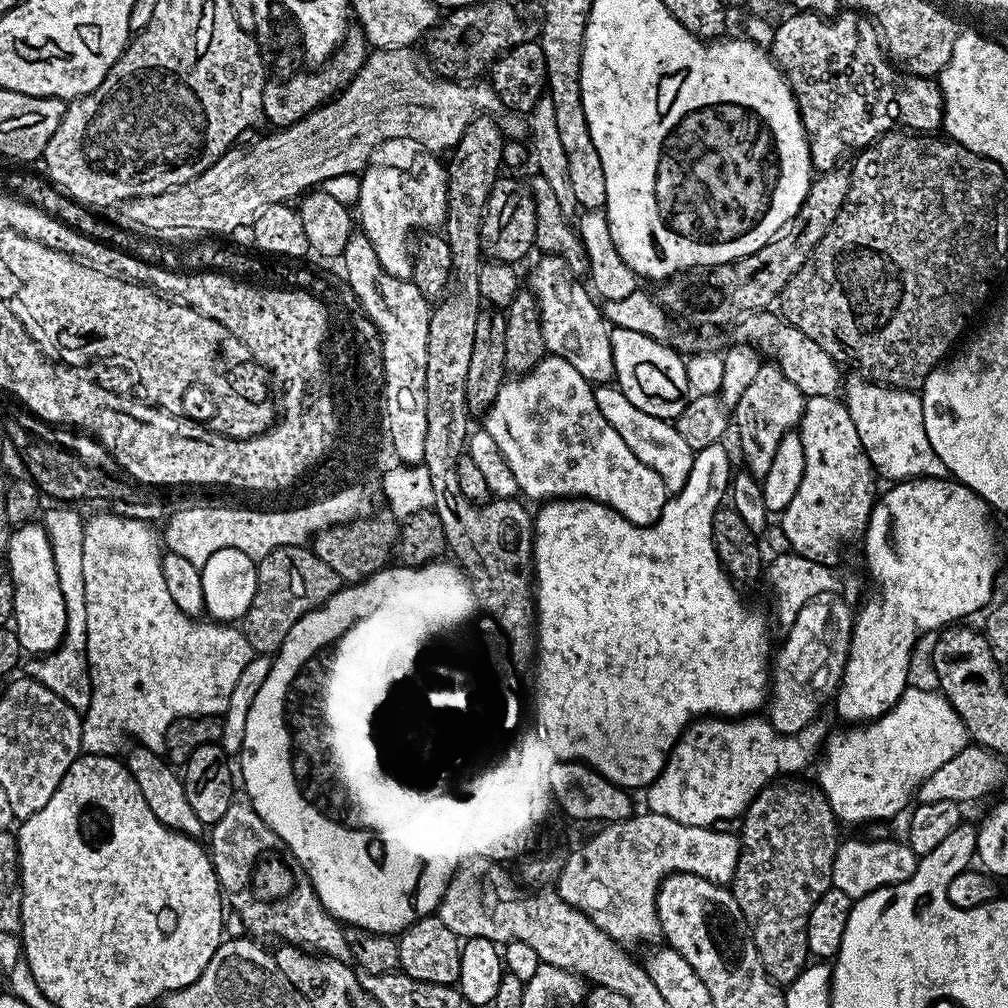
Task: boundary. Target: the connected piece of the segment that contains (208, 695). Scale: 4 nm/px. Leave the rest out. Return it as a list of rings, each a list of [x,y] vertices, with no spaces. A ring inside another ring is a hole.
[[[100,514],[104,516],[88,516],[84,521],[84,533],[82,534],[81,574],[84,590],[86,592],[86,650],[88,651],[88,666],[92,673],[92,697],[90,706],[82,713],[82,731],[80,734],[80,746],[88,754],[112,754],[117,750],[124,732],[133,736],[135,743],[141,748],[149,748],[154,753],[159,753],[164,747],[164,735],[174,722],[183,716],[215,716],[222,714],[230,702],[230,693],[234,685],[238,683],[238,677],[242,670],[254,658],[250,642],[247,642],[243,629],[232,624],[220,622],[207,622],[208,624],[196,624],[193,617],[186,616],[174,606],[170,598],[170,590],[166,590],[166,578],[162,578],[162,544],[152,533],[153,525],[142,520],[127,520],[121,516]]]

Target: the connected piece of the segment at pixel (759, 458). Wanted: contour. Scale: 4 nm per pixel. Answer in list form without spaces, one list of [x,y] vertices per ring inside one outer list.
[[[774,362],[761,363],[758,378],[746,386],[742,398],[734,409],[734,432],[740,435],[740,452],[744,455],[743,467],[753,476],[762,478],[770,470],[770,462],[774,462],[774,453],[778,450],[778,442],[787,432],[799,425],[804,414],[806,397],[782,374],[782,370]]]

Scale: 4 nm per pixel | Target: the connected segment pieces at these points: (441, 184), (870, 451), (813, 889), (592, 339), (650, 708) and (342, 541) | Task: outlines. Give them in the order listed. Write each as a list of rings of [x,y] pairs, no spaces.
[[[425,155],[424,168],[411,172],[408,168],[399,168],[396,164],[376,164],[372,162],[365,167],[360,180],[360,216],[358,212],[358,228],[367,236],[374,246],[374,254],[386,270],[386,274],[394,274],[396,278],[411,280],[413,253],[410,251],[408,235],[417,230],[436,230],[448,219],[448,170],[443,163],[439,164],[437,157]]]
[[[861,378],[843,385],[842,396],[854,420],[861,444],[875,471],[888,482],[913,478],[944,478],[948,467],[934,454],[922,418],[922,402],[915,391],[907,388],[889,388],[875,380]]]
[[[784,778],[769,783],[752,799],[748,809],[742,814],[744,825],[738,828],[740,857],[736,876],[730,885],[732,897],[738,902],[748,929],[752,931],[752,941],[762,958],[766,974],[775,984],[787,986],[798,978],[798,974],[810,960],[806,930],[810,922],[810,910],[818,903],[818,898],[832,887],[834,854],[840,849],[841,825],[824,793],[815,783],[807,784],[804,778]]]
[[[545,255],[543,259],[544,265],[539,268],[539,274],[531,276],[529,285],[539,302],[545,349],[551,355],[560,356],[566,362],[570,362],[570,366],[574,366],[574,370],[578,370],[578,374],[582,374],[582,378],[586,378],[589,384],[593,386],[607,385],[616,375],[614,354],[612,353],[612,333],[608,322],[604,319],[599,305],[592,300],[593,295],[587,285],[584,286],[579,281],[581,279],[577,273],[572,272],[566,266],[564,259],[549,255]]]
[[[719,443],[696,452],[690,478],[684,483],[682,491],[665,502],[662,514],[654,524],[635,524],[605,504],[583,498],[561,498],[541,503],[540,513],[537,511],[534,516],[532,558],[538,617],[536,720],[541,724],[537,725],[542,729],[545,740],[557,758],[587,762],[605,779],[625,790],[647,789],[649,784],[660,777],[673,746],[693,720],[704,717],[747,718],[759,713],[770,696],[770,657],[774,652],[774,643],[768,637],[768,620],[758,609],[748,608],[747,602],[740,597],[740,592],[736,589],[739,587],[721,566],[712,541],[712,519],[718,507],[716,484],[712,481],[712,475],[715,472],[733,471],[732,460],[724,447],[723,443]]]
[[[381,506],[372,516],[359,516],[344,524],[333,524],[315,533],[310,547],[315,556],[330,566],[343,583],[359,584],[364,578],[380,571],[391,560],[390,546],[399,539],[401,521],[392,509]]]

